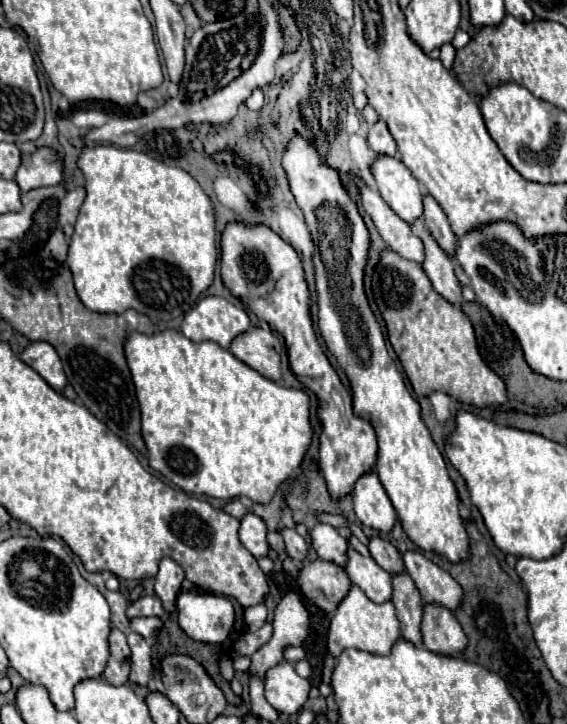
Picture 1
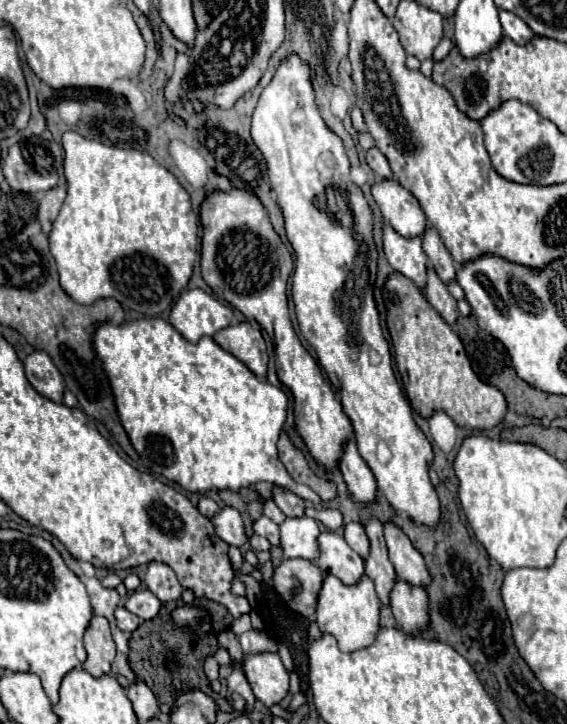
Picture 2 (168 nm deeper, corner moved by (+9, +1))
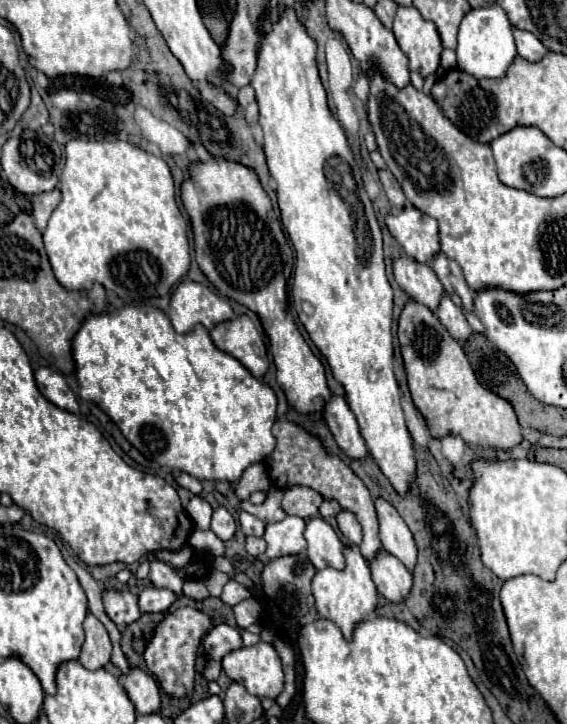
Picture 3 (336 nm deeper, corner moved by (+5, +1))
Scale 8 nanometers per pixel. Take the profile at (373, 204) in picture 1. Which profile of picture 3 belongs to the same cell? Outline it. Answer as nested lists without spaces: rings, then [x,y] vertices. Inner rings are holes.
[[[401,255],[395,261],[393,271],[395,271],[397,285],[409,299],[425,305],[433,313],[437,311],[445,289],[429,265],[421,265],[411,257]]]

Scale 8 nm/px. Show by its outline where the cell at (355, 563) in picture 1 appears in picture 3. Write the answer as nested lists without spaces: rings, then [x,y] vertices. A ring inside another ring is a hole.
[[[323,517],[307,521],[303,537],[307,541],[307,557],[315,569],[343,569],[343,541]]]

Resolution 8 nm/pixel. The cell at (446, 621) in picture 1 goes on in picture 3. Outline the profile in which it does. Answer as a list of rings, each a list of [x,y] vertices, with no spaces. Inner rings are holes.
[[[379,549],[375,557],[367,561],[367,565],[371,569],[377,591],[387,601],[399,603],[403,601],[403,597],[407,597],[407,593],[411,591],[411,571],[397,557]]]

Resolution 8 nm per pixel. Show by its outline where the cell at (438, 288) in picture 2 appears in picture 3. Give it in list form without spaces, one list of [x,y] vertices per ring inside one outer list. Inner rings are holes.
[[[447,293],[443,295],[443,301],[441,301],[441,305],[439,305],[439,309],[437,309],[435,315],[437,315],[439,321],[445,325],[445,329],[449,331],[449,335],[451,335],[453,339],[457,339],[459,343],[471,339],[473,331],[471,331],[467,319],[465,319],[461,307],[453,305],[453,301],[449,299]]]

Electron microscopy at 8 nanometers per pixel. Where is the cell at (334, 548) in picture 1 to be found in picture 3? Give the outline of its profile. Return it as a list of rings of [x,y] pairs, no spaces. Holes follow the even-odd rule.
[[[285,517],[283,521],[267,523],[263,535],[263,539],[267,541],[265,557],[275,559],[283,555],[301,553],[307,547],[307,543],[303,541],[303,529],[305,529],[305,519],[301,517]]]

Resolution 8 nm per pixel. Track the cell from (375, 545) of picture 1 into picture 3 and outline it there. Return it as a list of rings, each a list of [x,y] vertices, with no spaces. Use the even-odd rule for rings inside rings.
[[[341,511],[337,513],[337,527],[343,533],[343,537],[347,539],[347,543],[351,545],[359,545],[361,543],[361,525],[357,523],[355,515],[351,511]]]

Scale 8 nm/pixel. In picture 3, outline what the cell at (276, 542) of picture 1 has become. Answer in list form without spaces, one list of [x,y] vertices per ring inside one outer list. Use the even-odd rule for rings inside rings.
[[[247,537],[245,539],[245,549],[247,549],[247,553],[251,557],[263,555],[265,553],[265,547],[267,547],[267,543],[263,541],[263,537]]]

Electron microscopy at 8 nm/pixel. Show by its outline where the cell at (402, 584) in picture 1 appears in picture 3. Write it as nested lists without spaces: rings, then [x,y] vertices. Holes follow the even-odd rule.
[[[277,421],[273,425],[273,435],[277,439],[275,451],[265,459],[267,475],[277,489],[289,489],[295,485],[303,485],[309,489],[315,489],[323,495],[323,499],[335,499],[343,509],[353,511],[357,515],[357,521],[363,527],[363,541],[359,545],[361,555],[367,559],[375,549],[381,549],[379,545],[379,523],[373,499],[369,495],[369,489],[363,485],[363,481],[351,471],[351,467],[341,461],[335,455],[329,455],[323,447],[323,441],[315,435],[311,435],[307,429],[291,423],[291,421]]]

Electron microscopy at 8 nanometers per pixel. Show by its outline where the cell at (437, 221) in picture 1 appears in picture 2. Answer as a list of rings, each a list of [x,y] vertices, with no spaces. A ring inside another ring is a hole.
[[[433,227],[425,229],[425,233],[423,233],[423,249],[425,249],[431,265],[435,267],[437,275],[443,281],[455,279],[455,261],[453,261],[451,253],[447,251],[447,247],[443,245],[437,229],[433,229]]]

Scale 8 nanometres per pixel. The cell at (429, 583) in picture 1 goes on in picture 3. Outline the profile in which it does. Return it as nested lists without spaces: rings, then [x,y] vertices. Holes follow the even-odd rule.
[[[383,497],[375,499],[375,511],[379,519],[379,539],[383,549],[399,557],[399,561],[403,561],[403,565],[407,565],[407,569],[411,571],[417,561],[417,549],[405,521],[399,517],[397,509]]]

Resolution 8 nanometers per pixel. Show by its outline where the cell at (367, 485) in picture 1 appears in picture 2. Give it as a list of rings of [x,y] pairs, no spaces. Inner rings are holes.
[[[349,441],[345,445],[341,463],[339,463],[341,475],[347,483],[347,489],[351,493],[351,499],[355,503],[373,503],[377,497],[377,483],[369,469],[369,465],[363,461],[363,457],[357,451],[355,441]]]

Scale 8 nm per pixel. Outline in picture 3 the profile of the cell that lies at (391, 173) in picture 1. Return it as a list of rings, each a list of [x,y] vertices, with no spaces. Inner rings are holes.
[[[405,205],[403,211],[391,213],[385,223],[407,257],[415,259],[417,263],[431,265],[441,249],[437,221],[433,217],[419,213],[419,209],[415,209],[413,205]]]

